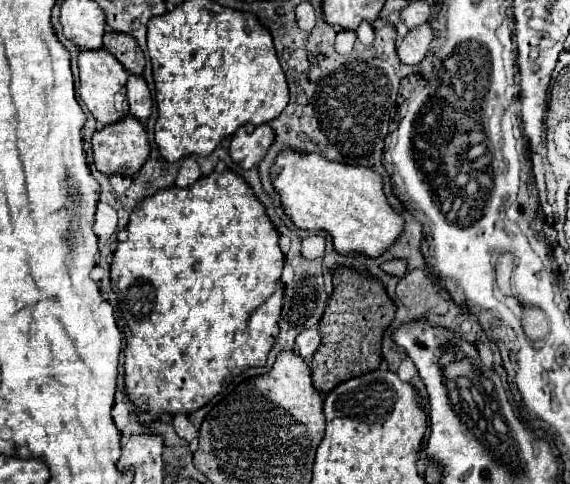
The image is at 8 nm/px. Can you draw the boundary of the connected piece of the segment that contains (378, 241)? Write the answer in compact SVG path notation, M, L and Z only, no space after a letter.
M282 151L272 167L272 183L280 191L282 205L286 215L294 221L300 229L310 231L328 231L334 239L334 247L340 253L364 253L368 257L378 257L384 253L402 233L404 221L392 211L392 207L386 201L386 195L382 193L382 179L374 171L366 167L352 167L344 163L332 163L326 161L320 155L300 155L294 151Z

